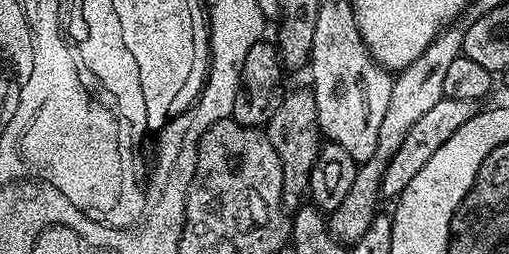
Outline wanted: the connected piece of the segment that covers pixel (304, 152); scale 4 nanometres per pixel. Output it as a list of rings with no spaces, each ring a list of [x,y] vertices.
[[[313,89],[294,90],[283,97],[280,108],[276,108],[276,116],[265,127],[264,133],[269,138],[272,148],[280,156],[282,165],[282,209],[293,211],[294,194],[307,189],[310,184],[310,170],[314,161],[318,159],[320,149],[320,131],[318,129],[318,117],[316,116],[316,100]]]

